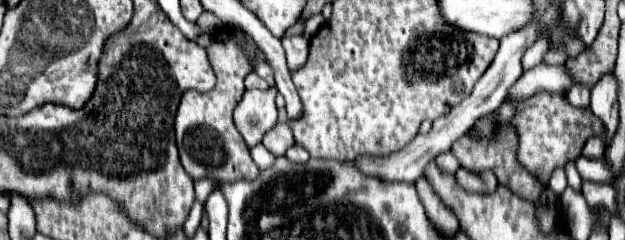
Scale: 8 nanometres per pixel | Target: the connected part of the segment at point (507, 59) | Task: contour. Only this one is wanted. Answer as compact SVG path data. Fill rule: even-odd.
M531 24L527 28L521 28L513 34L507 34L505 38L501 38L501 48L497 52L497 56L493 58L491 66L487 68L487 72L479 78L479 82L475 84L471 96L467 96L459 106L455 106L447 116L441 116L433 122L433 128L429 134L417 134L407 146L405 150L399 150L397 154L389 154L389 158L357 158L355 166L357 170L361 170L361 174L367 174L371 178L381 178L383 182L409 182L415 184L417 178L423 174L423 168L429 164L431 156L437 156L445 150L451 148L451 144L455 140L459 140L469 128L475 126L477 120L481 120L483 116L487 116L489 112L497 110L503 102L505 96L509 92L509 88L519 80L519 76L523 74L521 68L521 58L525 54L525 50L535 42L539 34L539 24Z

